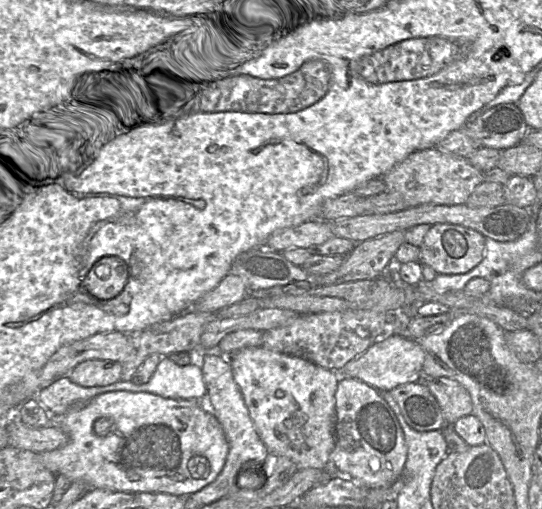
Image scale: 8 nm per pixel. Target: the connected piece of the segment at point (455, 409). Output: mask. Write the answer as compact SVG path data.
M427 377L420 381L436 398L446 425L453 425L459 418L472 414L473 403L469 392L459 382L447 377Z

